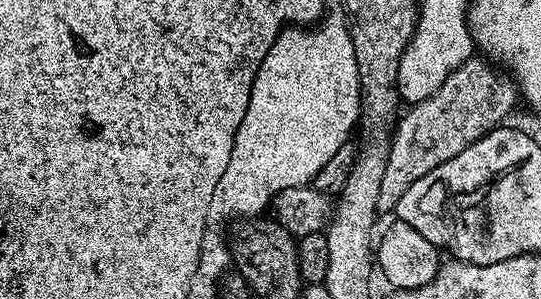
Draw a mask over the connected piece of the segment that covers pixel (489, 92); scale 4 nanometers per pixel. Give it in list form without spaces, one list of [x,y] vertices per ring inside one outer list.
[[[482,57],[464,61],[464,65],[453,71],[432,97],[413,104],[407,110],[410,112],[399,118],[390,140],[388,166],[384,168],[380,184],[379,212],[393,212],[400,197],[404,197],[420,177],[428,177],[432,169],[444,165],[444,161],[452,161],[456,153],[468,149],[468,145],[494,128],[503,126],[517,103],[520,103],[518,84],[509,74]]]

